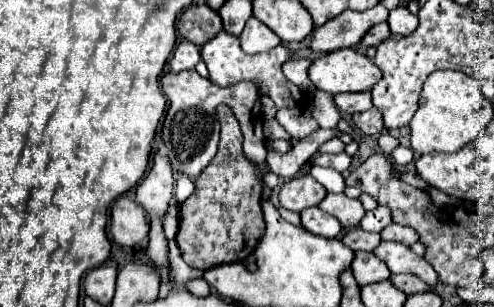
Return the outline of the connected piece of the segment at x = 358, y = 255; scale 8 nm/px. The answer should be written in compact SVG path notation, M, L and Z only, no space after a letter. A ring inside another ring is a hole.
M355 252L351 270L353 270L353 276L355 276L359 286L381 282L381 280L387 280L391 276L391 272L385 266L385 262L381 262L371 252Z

